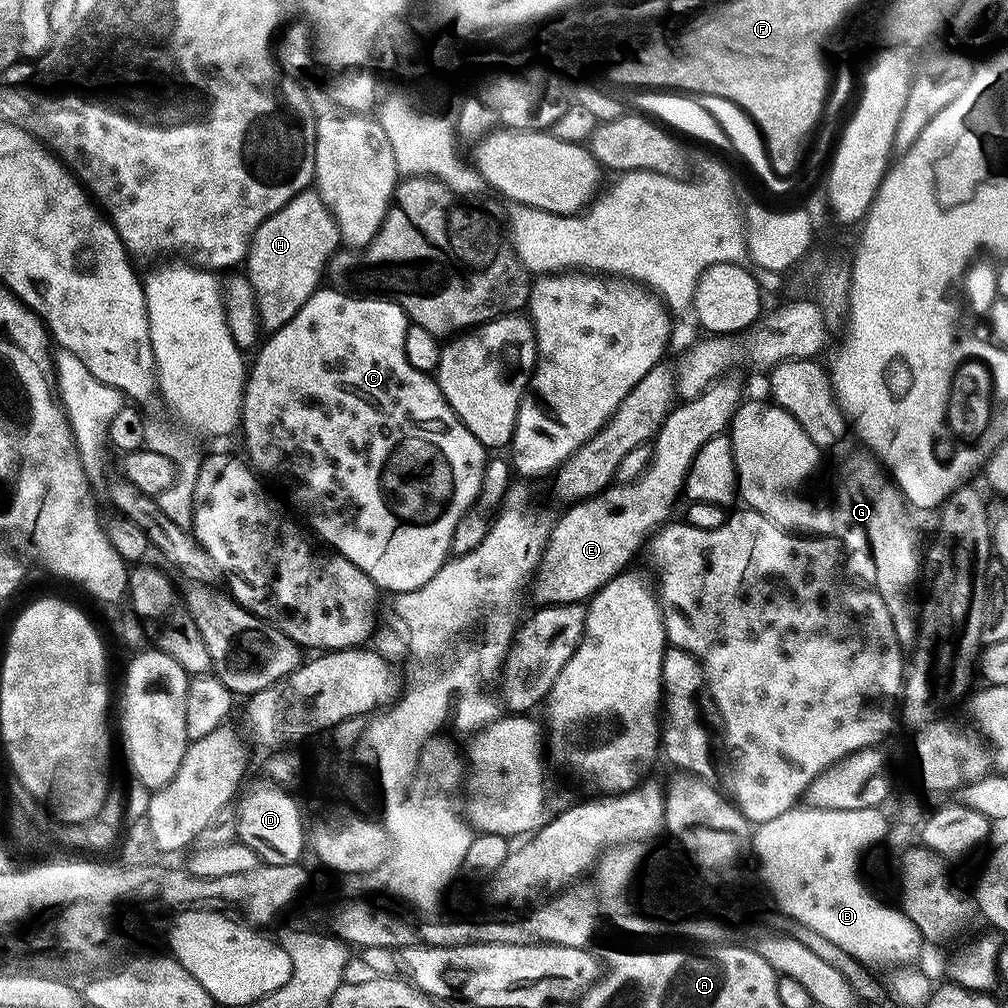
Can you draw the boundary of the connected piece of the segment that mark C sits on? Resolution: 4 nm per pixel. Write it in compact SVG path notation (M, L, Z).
M327 286L321 287L300 307L298 314L290 318L290 322L271 333L267 337L269 340L265 339L259 345L255 353L256 361L253 364L251 361L250 371L244 382L244 448L248 451L247 459L251 467L257 473L265 472L266 475L273 476L284 487L293 506L308 519L309 526L329 544L327 547L335 555L344 556L354 562L354 566L358 566L364 574L370 574L377 588L385 593L399 594L426 586L426 582L430 582L430 578L434 578L434 574L438 574L438 570L449 559L459 518L475 504L480 493L486 449L478 442L478 438L474 438L474 434L470 434L458 414L454 414L435 379L429 373L419 372L414 370L414 366L410 366L406 358L406 334L410 321L402 306L398 306L393 300L377 298L372 294L360 295L364 296L347 296L346 293L335 292Z

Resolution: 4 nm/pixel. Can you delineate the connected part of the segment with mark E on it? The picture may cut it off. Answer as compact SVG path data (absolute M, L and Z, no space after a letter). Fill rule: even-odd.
M721 378L713 381L709 388L696 399L683 401L680 405L673 407L659 431L656 433L649 461L642 472L629 482L618 482L608 485L598 495L591 496L571 503L569 508L557 521L554 520L549 529L547 546L544 547L543 558L533 577L530 594L534 596L536 604L575 604L583 603L605 585L610 578L625 571L634 554L645 545L652 531L660 527L671 516L672 506L683 491L685 478L688 476L690 462L694 454L710 438L721 435L732 421L742 400L739 386L729 378Z

